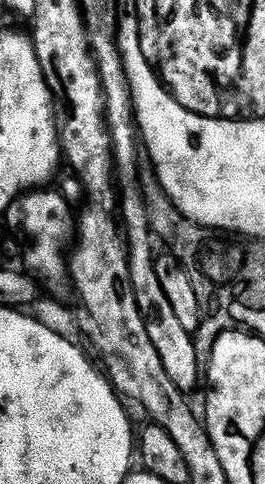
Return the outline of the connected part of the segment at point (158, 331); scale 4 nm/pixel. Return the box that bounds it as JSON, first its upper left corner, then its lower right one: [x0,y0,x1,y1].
[129,263,203,394]

